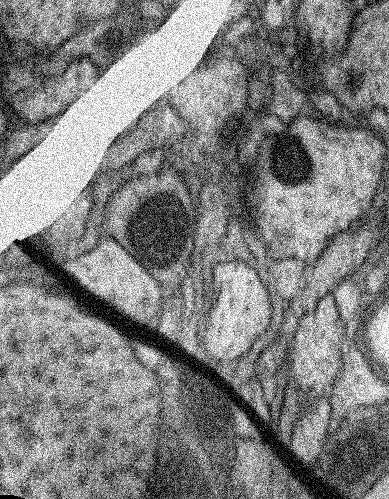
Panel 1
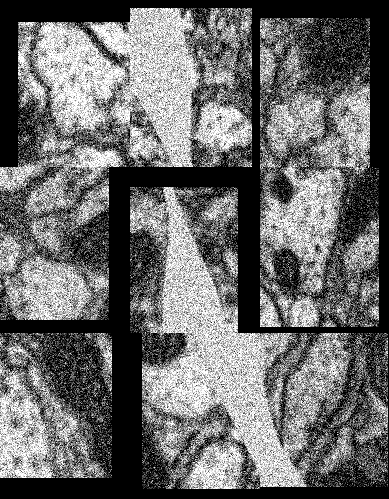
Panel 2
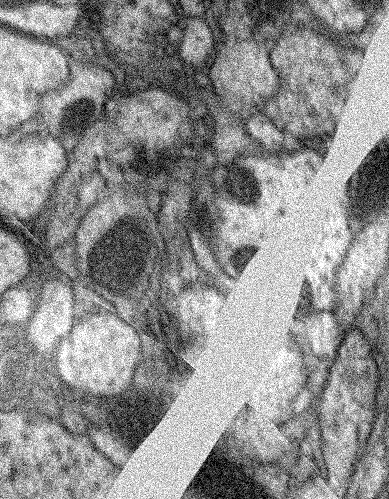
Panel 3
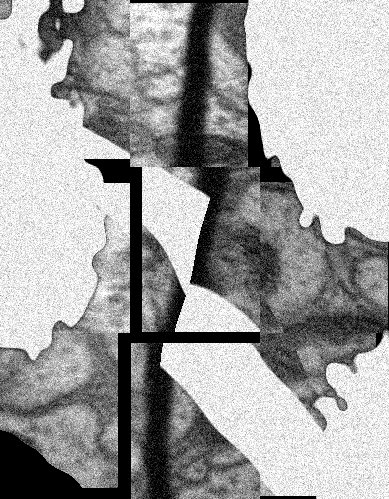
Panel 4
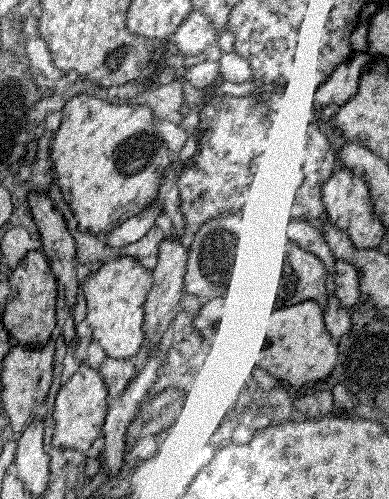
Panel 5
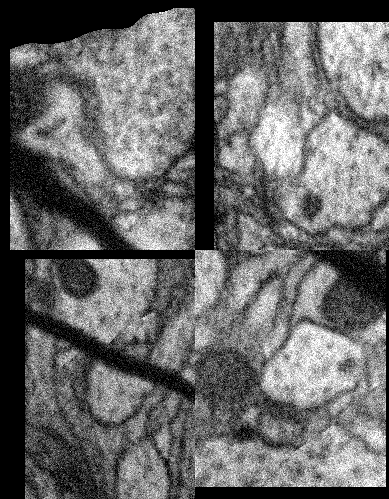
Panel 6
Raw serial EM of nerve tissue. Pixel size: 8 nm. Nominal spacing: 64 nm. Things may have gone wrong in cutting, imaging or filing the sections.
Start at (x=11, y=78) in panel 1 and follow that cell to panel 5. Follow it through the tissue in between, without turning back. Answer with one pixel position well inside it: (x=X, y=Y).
(x=345, y=197)

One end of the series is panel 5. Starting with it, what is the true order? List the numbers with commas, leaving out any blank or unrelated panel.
5, 6, 1, 3, 4, 2

